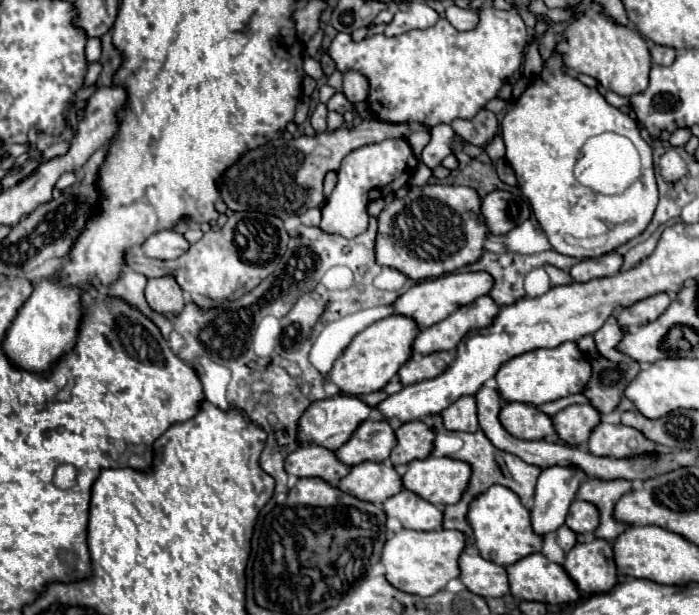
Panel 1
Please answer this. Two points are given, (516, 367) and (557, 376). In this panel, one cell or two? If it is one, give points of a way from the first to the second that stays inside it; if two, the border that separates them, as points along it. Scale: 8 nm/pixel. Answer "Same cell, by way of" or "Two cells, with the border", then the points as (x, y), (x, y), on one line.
Same cell, by way of (537, 377)

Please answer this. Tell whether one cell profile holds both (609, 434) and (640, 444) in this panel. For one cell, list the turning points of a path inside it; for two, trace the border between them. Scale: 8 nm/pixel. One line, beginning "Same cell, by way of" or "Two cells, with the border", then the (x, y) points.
Same cell, by way of (639, 438)

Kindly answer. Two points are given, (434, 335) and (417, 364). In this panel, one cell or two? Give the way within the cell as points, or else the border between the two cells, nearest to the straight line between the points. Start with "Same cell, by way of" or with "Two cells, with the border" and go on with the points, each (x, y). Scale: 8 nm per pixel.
Two cells, with the border (411, 354), (430, 355), (430, 353), (437, 353), (440, 351), (456, 350)

